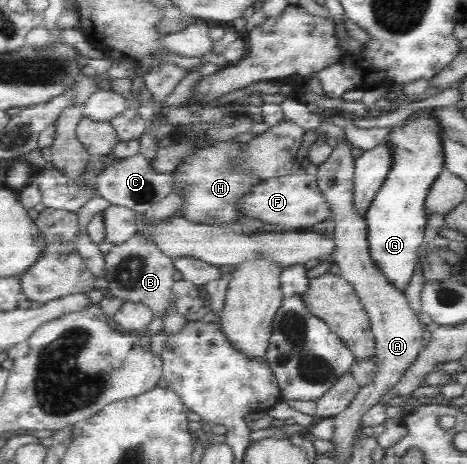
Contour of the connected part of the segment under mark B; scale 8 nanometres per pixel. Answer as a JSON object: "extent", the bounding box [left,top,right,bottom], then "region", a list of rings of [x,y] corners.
{"extent":[104,232,175,319],"region":[[[136,232],[135,236],[126,240],[123,244],[113,245],[111,250],[104,254],[105,261],[105,274],[109,282],[107,284],[108,296],[120,298],[125,302],[142,303],[151,309],[153,312],[153,317],[162,319],[167,308],[172,302],[172,287],[173,287],[173,272],[175,272],[175,267],[173,266],[173,259],[165,256],[160,248],[154,242],[151,242],[142,234],[142,232]]]}

